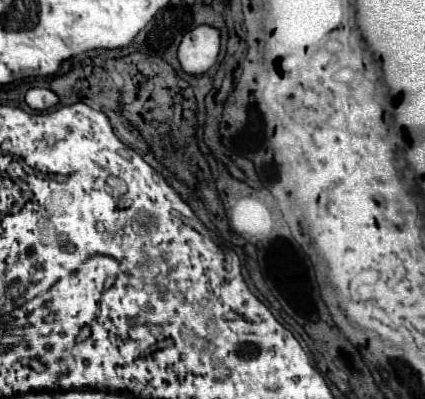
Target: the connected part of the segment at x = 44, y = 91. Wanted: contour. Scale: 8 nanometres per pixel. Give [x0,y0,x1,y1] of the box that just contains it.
[26,87,58,110]

